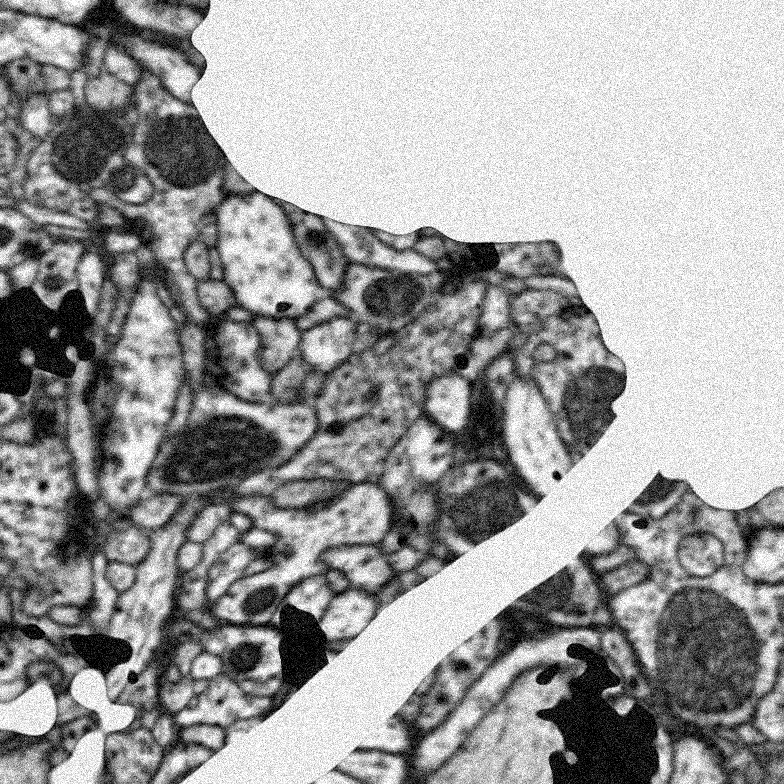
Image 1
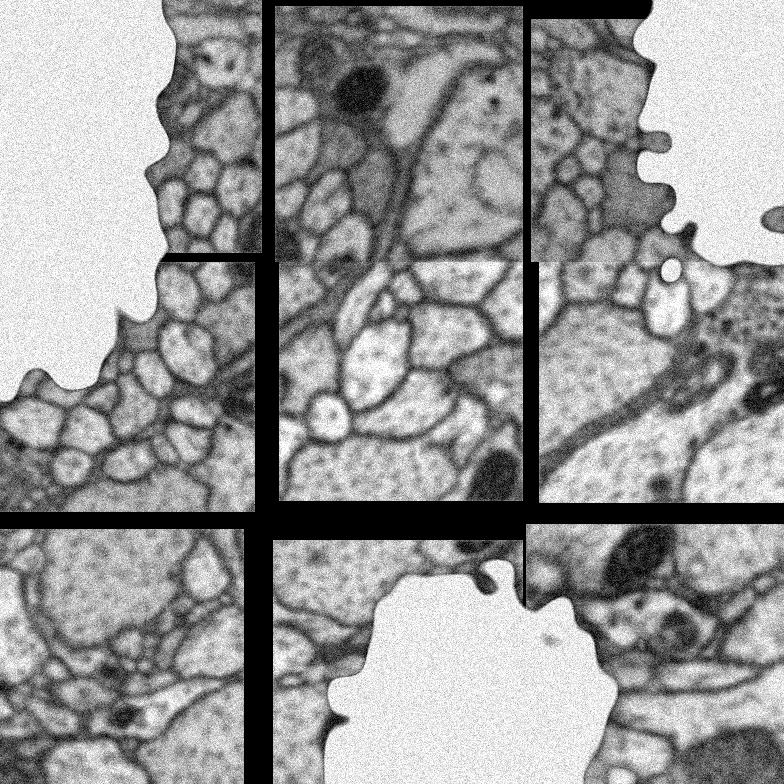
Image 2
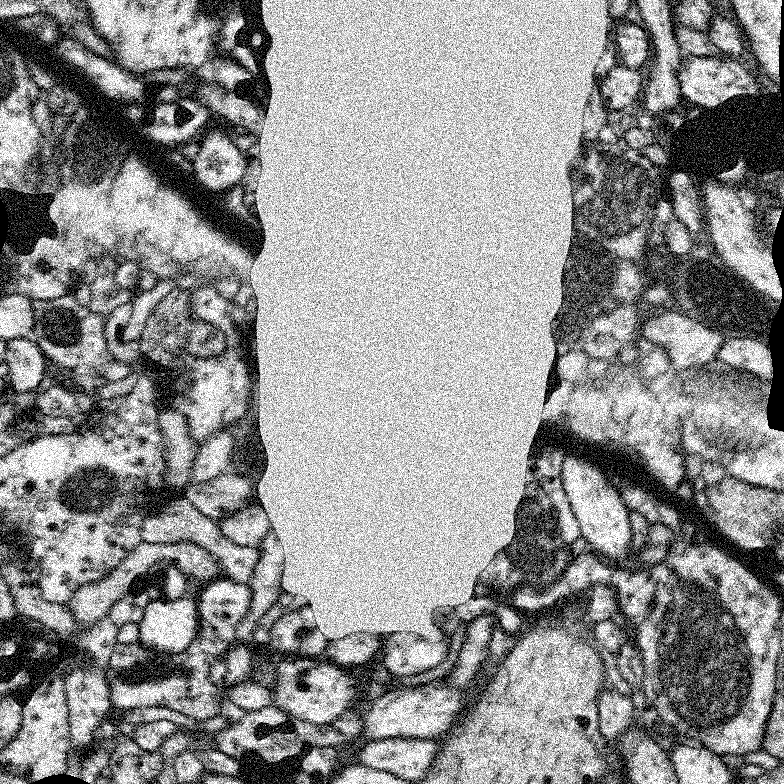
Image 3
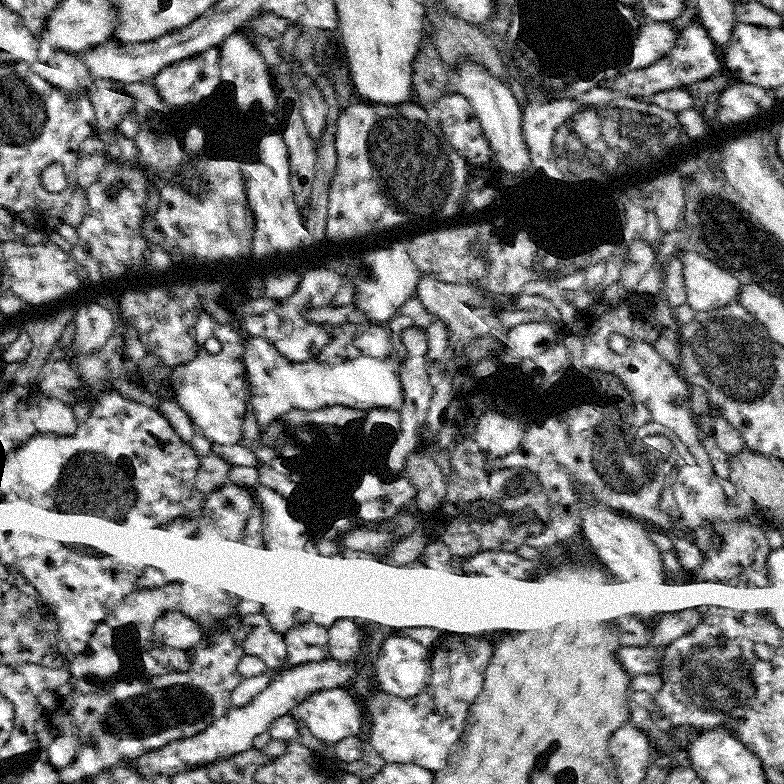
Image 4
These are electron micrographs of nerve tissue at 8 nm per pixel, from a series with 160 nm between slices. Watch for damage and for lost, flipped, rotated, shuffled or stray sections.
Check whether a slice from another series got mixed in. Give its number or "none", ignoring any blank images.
2

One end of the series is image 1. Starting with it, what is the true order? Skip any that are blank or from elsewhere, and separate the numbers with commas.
1, 3, 4

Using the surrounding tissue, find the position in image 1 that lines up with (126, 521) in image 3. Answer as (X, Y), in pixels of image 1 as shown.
(84, 543)

